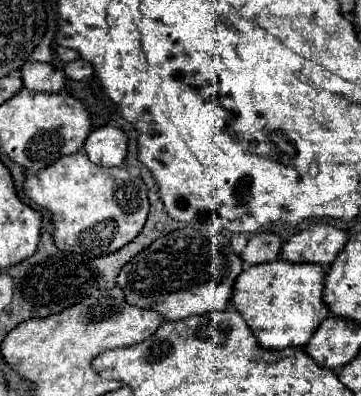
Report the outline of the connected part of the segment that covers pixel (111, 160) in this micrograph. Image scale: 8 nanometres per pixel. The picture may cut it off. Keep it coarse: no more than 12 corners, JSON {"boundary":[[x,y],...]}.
{"boundary":[[102,126],[88,134],[84,152],[98,166],[122,166],[128,136]]}

